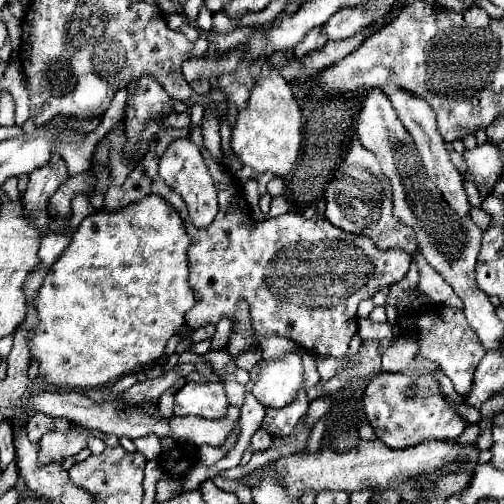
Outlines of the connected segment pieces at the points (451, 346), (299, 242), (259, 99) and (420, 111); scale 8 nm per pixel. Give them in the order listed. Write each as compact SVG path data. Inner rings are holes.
M434 306L420 312L418 316L408 316L408 318L398 318L394 324L390 324L392 330L394 330L394 336L392 336L392 344L398 342L400 336L406 334L408 330L408 336L414 338L418 342L418 358L424 358L424 360L430 360L434 364L438 364L438 368L452 380L454 384L454 390L462 396L466 394L466 390L470 390L470 382L472 382L472 376L474 376L474 366L478 366L478 362L484 358L484 350L482 350L482 344L478 342L478 336L470 330L468 322L466 322L466 316L460 308L448 308L448 306Z
M194 124L188 128L170 128L170 126L160 126L160 132L148 142L148 150L142 158L132 162L132 172L128 174L126 182L122 186L116 186L114 182L108 184L108 190L104 194L104 208L106 210L118 210L120 206L126 206L130 202L138 202L148 194L160 194L170 202L180 212L180 218L184 220L184 226L188 230L188 236L192 238L188 258L190 258L190 284L198 294L198 302L194 308L186 314L186 326L190 330L196 330L198 326L212 324L216 326L222 318L228 318L234 322L236 310L240 302L248 304L250 310L250 328L252 328L252 338L256 344L260 344L268 336L282 336L298 346L306 348L306 352L312 352L316 356L332 356L332 358L344 358L348 352L348 344L352 334L356 332L356 308L358 302L364 298L372 298L382 286L390 286L392 282L398 282L404 278L404 274L410 268L412 256L404 250L380 250L370 238L358 236L344 232L336 226L332 226L328 220L322 216L314 218L304 218L302 214L288 212L276 218L264 218L264 220L252 220L250 206L246 202L246 196L242 192L242 186L238 190L236 178L230 174L230 170L220 162L214 160L214 156L204 148L202 140L202 130ZM170 138L188 138L192 140L198 148L202 148L204 160L208 160L210 174L214 178L214 186L220 198L220 212L216 214L214 222L208 228L196 230L192 220L188 220L186 204L180 198L178 192L174 192L170 186L164 184L164 180L158 174L158 162L164 150L170 144Z
M264 64L260 76L254 82L246 106L238 108L230 140L234 154L246 166L254 168L260 174L270 170L276 176L286 176L300 154L300 142L302 142L300 128L302 128L300 108L294 100L290 84L280 76L278 70Z
M386 84L384 86L384 94L390 98L390 102L392 102L398 118L402 120L402 124L406 126L406 130L412 134L412 138L416 142L416 148L418 148L418 154L422 158L422 164L424 164L428 176L432 178L432 182L436 182L436 186L440 188L440 192L446 198L446 202L454 210L458 210L458 214L468 214L470 204L468 204L466 192L462 188L464 176L450 162L450 156L448 156L448 150L446 150L446 142L444 142L444 138L440 136L440 132L436 128L436 114L430 108L430 104L426 104L426 100L422 100L420 96L414 96L412 92L408 92L404 88L398 88L394 84Z

